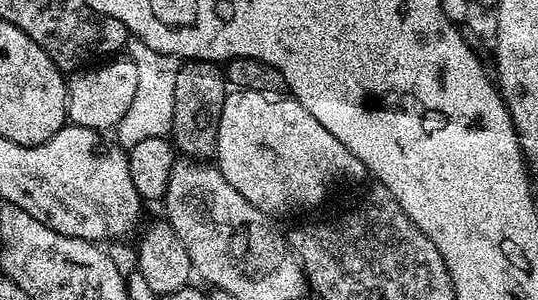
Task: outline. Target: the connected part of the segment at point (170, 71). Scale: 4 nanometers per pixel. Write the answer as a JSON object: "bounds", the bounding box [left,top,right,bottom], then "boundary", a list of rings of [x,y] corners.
{"bounds":[114,38,181,150],"boundary":[[[132,38],[126,45],[126,56],[134,62],[138,70],[138,86],[134,89],[134,98],[130,108],[122,114],[122,122],[114,129],[115,143],[127,150],[138,146],[146,138],[162,138],[172,131],[174,116],[174,78],[178,78],[181,61],[170,54],[162,54],[158,50],[150,50],[146,42]]]}

